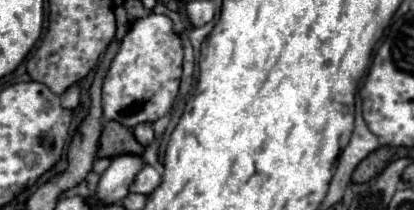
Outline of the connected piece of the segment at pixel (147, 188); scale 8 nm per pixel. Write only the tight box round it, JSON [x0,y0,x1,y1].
[130,166,162,194]

